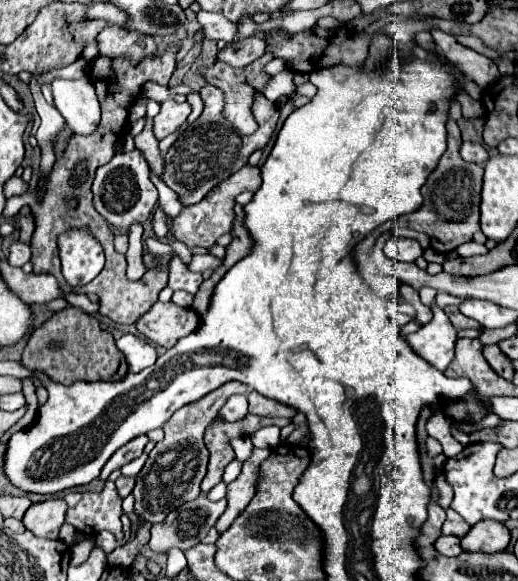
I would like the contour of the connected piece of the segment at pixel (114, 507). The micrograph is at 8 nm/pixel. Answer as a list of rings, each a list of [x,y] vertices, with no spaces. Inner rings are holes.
[[[106,482],[102,492],[70,492],[64,496],[68,510],[66,522],[82,534],[96,534],[98,530],[112,531],[121,539],[122,498],[114,482]]]

